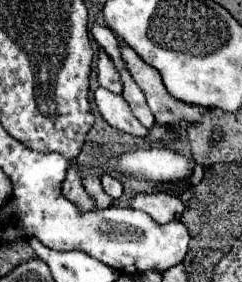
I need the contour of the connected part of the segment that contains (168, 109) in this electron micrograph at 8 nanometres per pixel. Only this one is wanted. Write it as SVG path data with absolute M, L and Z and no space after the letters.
M120 40L120 52L122 52L122 60L128 72L134 76L136 84L144 92L148 106L152 114L156 116L158 124L174 126L180 122L198 122L200 120L202 116L200 108L180 102L174 96L170 96L160 74L152 66L148 66L142 58L138 58L138 54L134 54L132 48L122 40Z

